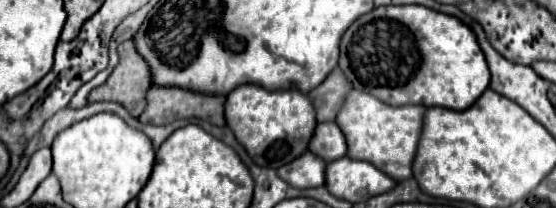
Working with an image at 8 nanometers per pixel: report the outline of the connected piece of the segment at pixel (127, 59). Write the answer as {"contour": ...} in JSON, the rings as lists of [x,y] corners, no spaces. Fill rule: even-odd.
{"contour":[[[133,40],[119,44],[119,64],[105,84],[97,86],[89,94],[89,102],[95,100],[115,100],[133,116],[141,116],[147,106],[147,90],[153,86],[151,68],[143,62],[141,54],[135,50]]]}

